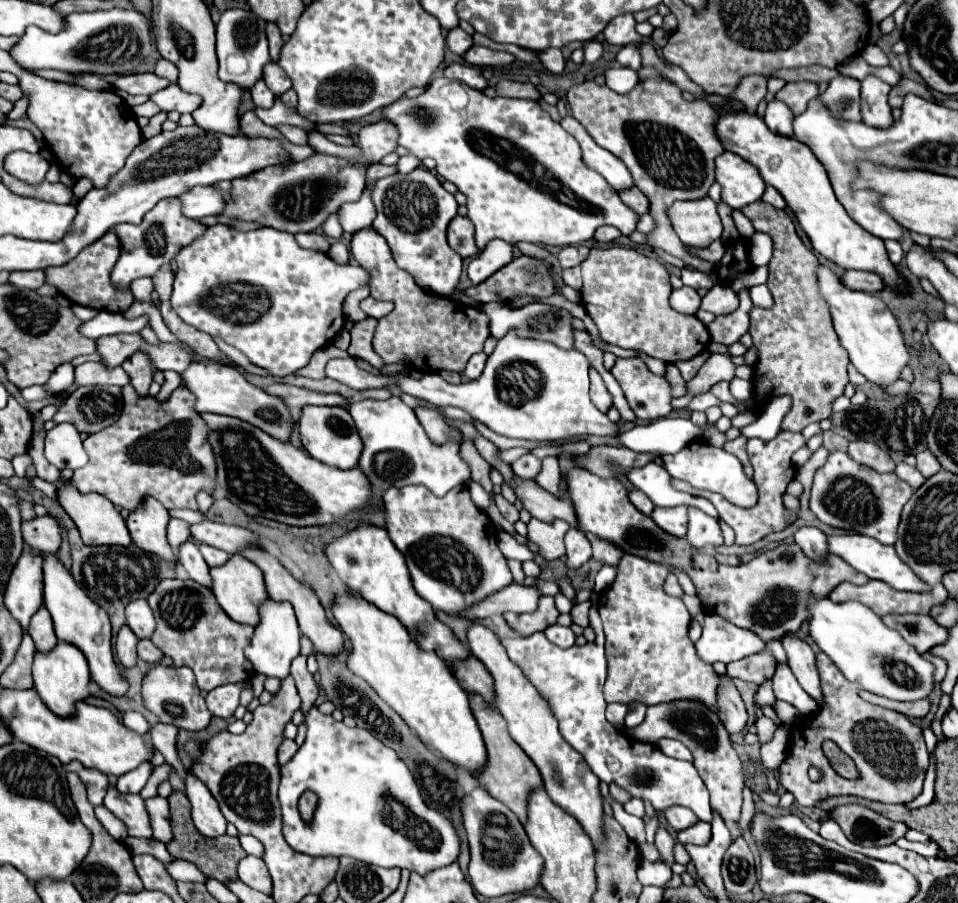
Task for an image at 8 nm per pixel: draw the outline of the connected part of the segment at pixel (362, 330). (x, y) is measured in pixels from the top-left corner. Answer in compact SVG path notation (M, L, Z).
M366 317L358 323L354 323L352 327L352 343L348 347L348 353L352 357L360 357L364 361L368 361L372 367L382 369L386 363L384 359L380 359L380 355L376 355L374 347L372 347L372 337L374 337L374 329L376 329L376 319L374 317Z

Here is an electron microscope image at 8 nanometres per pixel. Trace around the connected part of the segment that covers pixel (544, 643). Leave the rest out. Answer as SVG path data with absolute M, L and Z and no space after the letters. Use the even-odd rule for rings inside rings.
M590 607L590 625L596 631L596 641L584 647L560 649L546 639L542 631L528 637L502 639L508 657L524 671L524 675L538 687L540 695L552 707L560 723L562 737L586 759L590 769L604 781L616 783L632 797L650 803L656 811L664 811L674 805L692 809L699 820L711 822L709 792L696 771L694 763L664 755L654 743L640 743L628 739L606 717L606 701L602 687L606 681L606 657L604 657L604 633L598 607Z

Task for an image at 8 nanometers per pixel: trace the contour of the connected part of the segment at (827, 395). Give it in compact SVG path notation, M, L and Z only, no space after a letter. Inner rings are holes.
M764 201L750 203L742 209L742 213L752 221L756 231L768 233L774 241L774 255L768 263L768 289L774 297L774 307L770 311L750 311L748 331L760 353L756 361L754 401L748 405L738 405L732 399L726 381L712 385L710 393L714 393L720 401L734 403L740 411L758 411L766 397L788 393L792 395L794 405L784 417L782 429L802 431L806 425L830 417L830 403L840 397L844 387L848 385L848 353L844 351L844 347L840 347L840 339L832 327L828 303L820 299L820 291L816 287L816 267L820 267L818 257L798 237L792 217L784 209L776 209Z

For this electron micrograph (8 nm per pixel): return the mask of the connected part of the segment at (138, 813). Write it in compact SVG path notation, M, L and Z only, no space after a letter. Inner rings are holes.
M114 785L108 787L104 797L104 805L124 821L128 827L128 835L132 837L152 837L152 827L148 821L148 813L144 809L144 801L140 795L120 795Z

